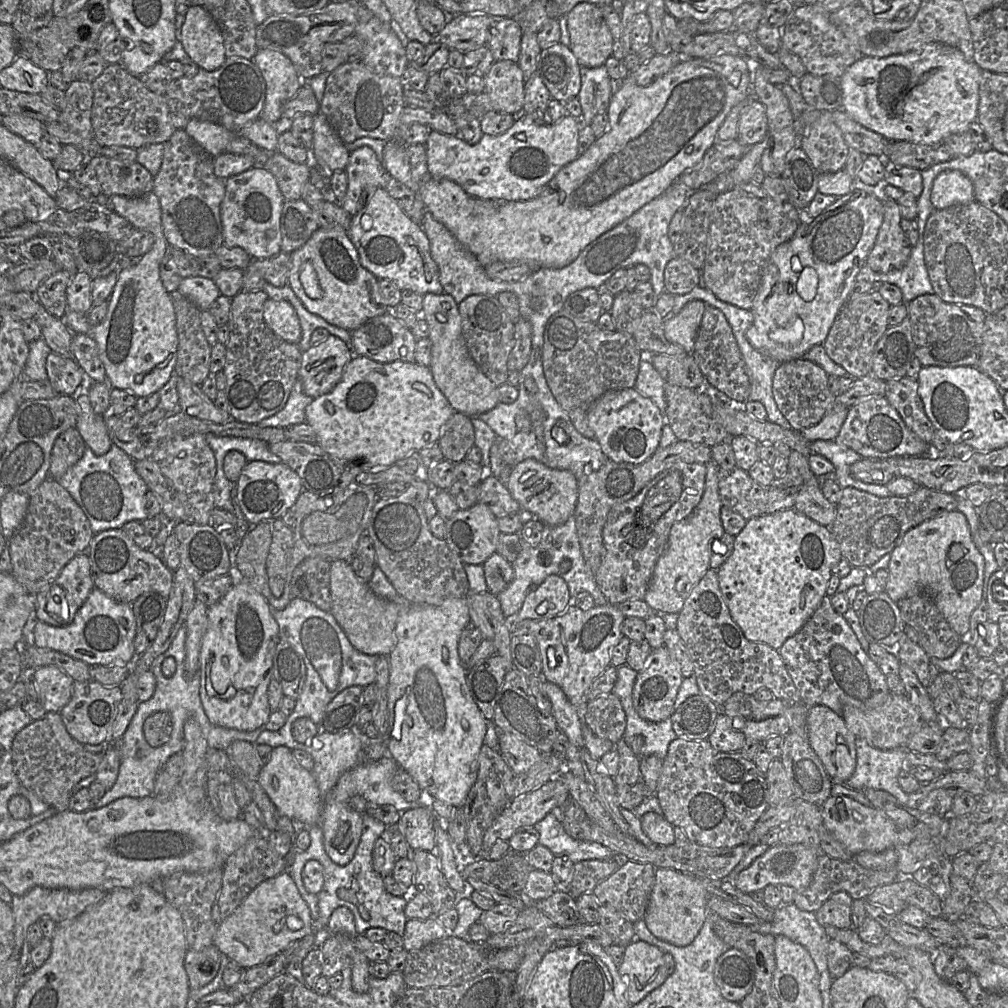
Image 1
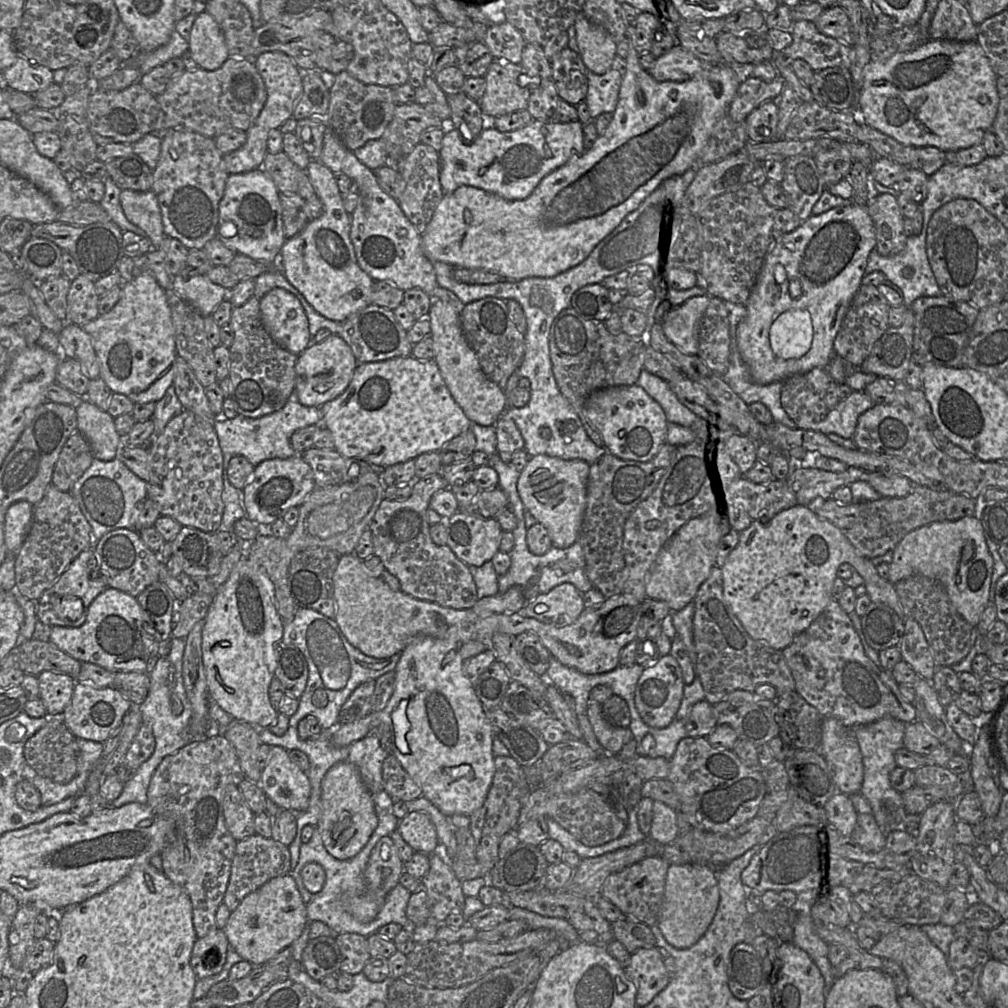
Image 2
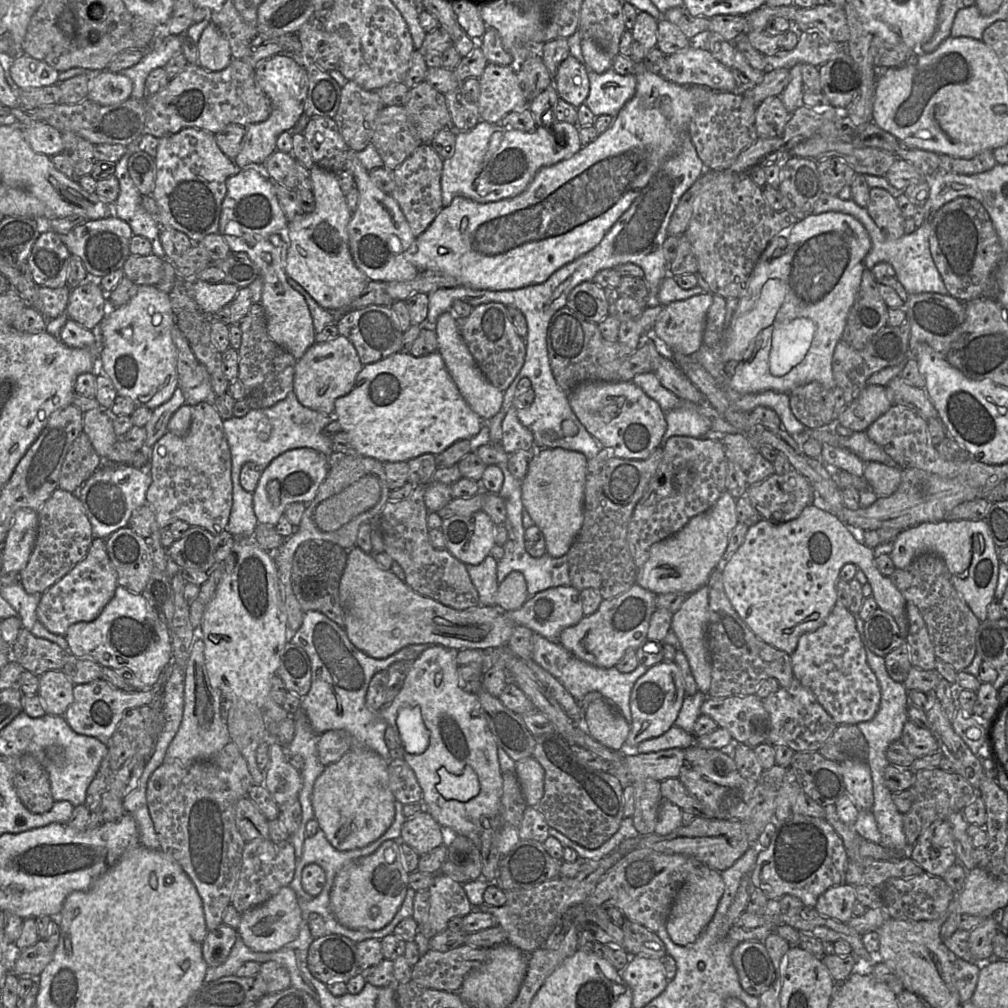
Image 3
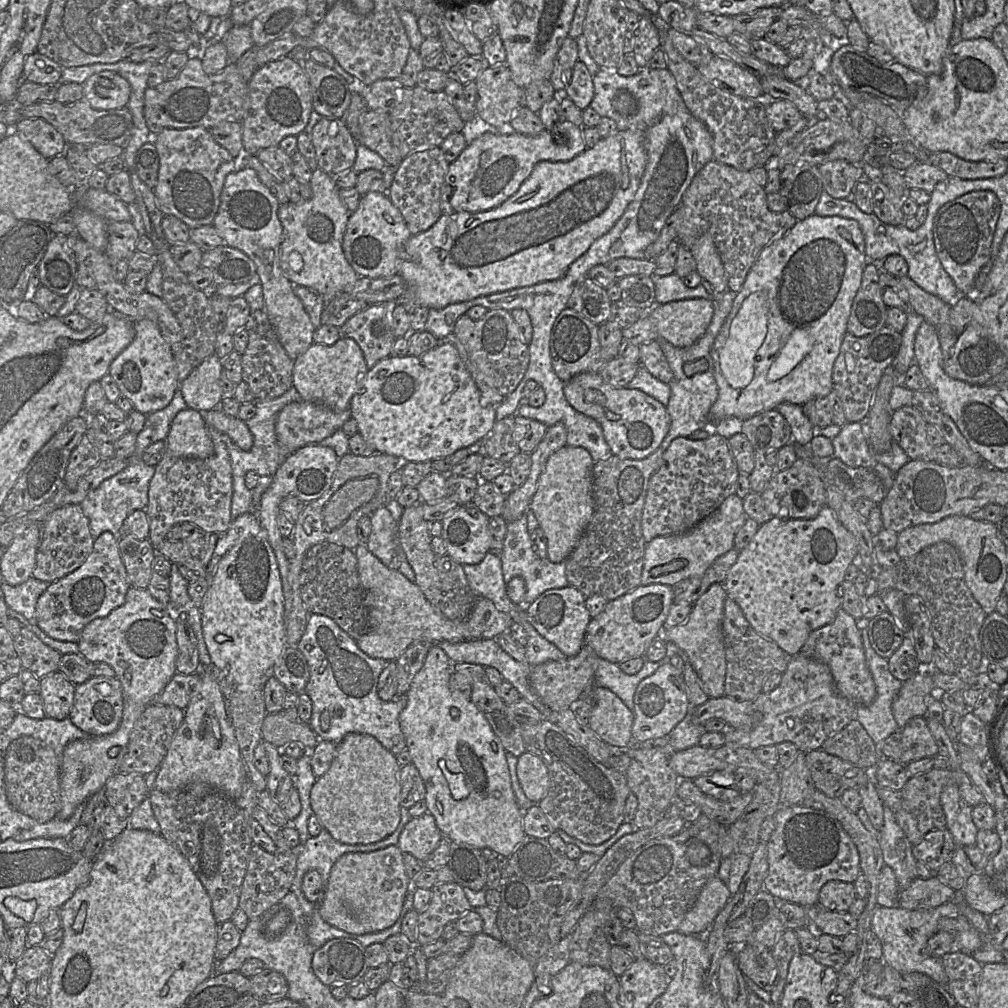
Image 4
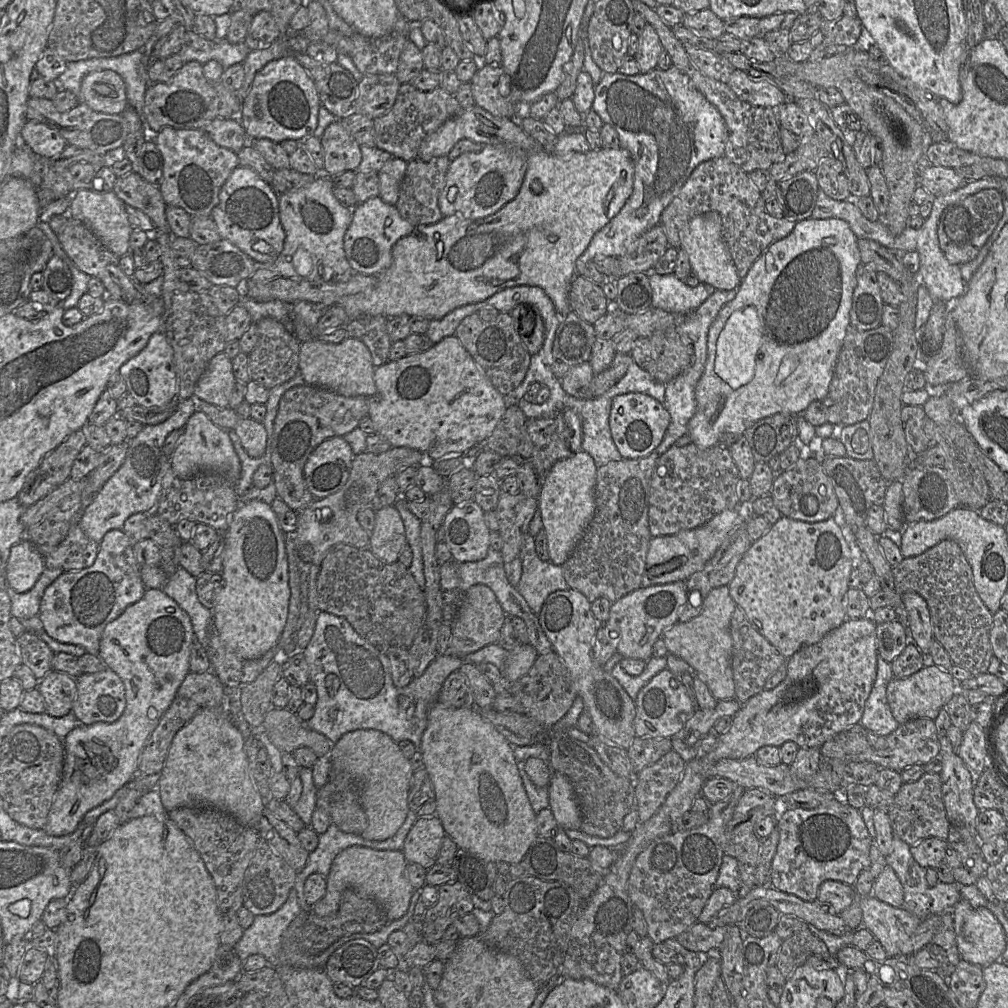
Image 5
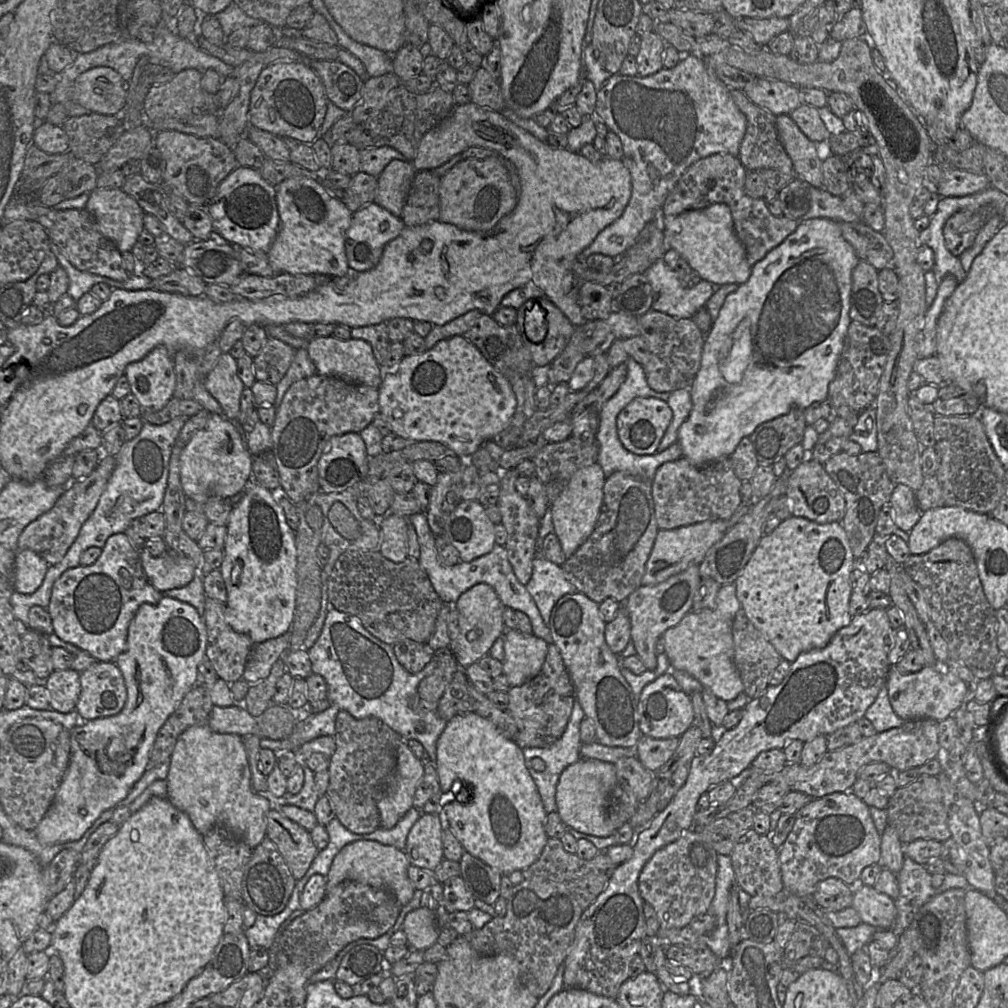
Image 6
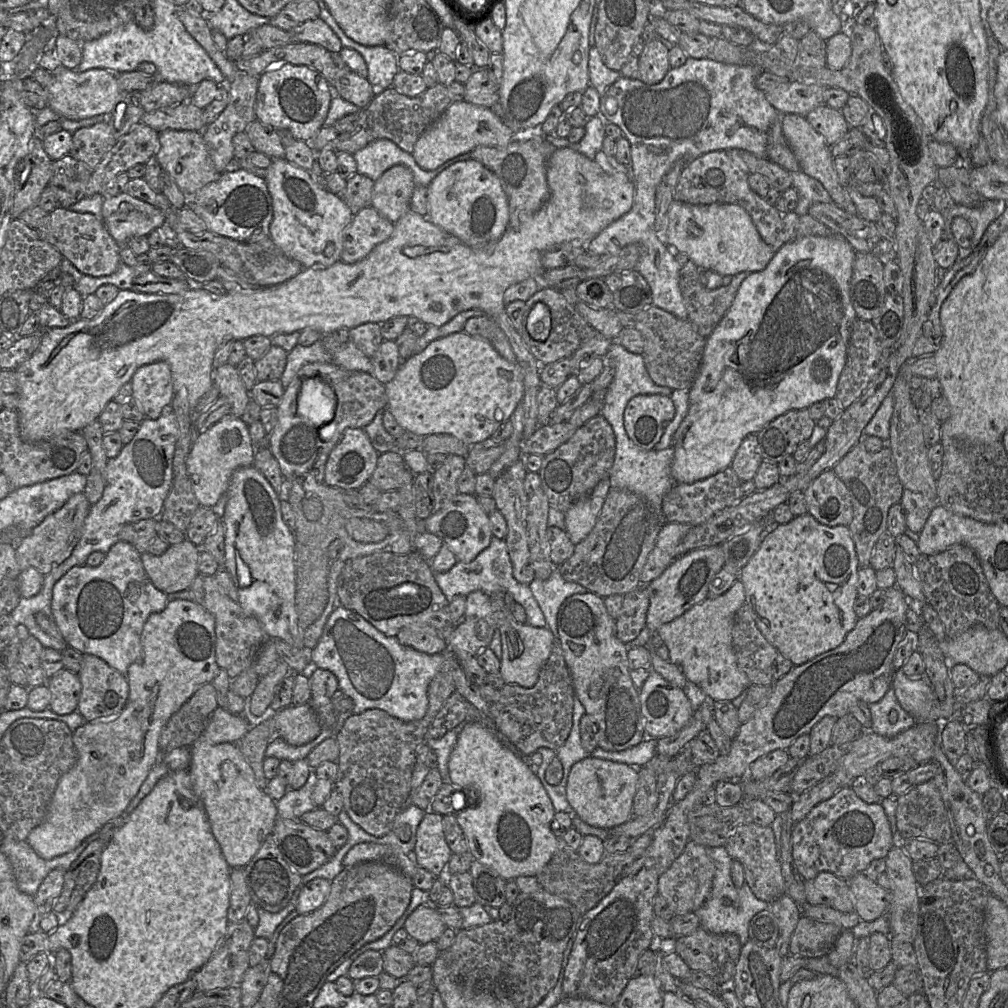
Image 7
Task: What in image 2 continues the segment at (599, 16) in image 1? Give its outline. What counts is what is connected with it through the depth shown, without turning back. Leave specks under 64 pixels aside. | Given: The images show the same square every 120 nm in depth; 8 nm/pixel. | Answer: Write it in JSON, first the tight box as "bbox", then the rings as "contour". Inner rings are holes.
{"bbox":[573,12,617,74],"contour":[[[580,12],[573,24],[576,31],[578,54],[586,68],[597,74],[605,74],[612,69],[617,44],[610,33],[591,21]]]}

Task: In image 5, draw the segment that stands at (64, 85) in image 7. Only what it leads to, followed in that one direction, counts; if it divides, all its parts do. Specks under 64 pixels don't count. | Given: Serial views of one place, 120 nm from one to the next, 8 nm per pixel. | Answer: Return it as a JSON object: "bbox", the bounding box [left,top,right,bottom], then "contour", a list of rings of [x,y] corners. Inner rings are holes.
{"bbox":[80,69,128,114],"contour":[[[109,69],[88,73],[81,82],[80,102],[96,112],[121,114],[128,105],[123,79]]]}

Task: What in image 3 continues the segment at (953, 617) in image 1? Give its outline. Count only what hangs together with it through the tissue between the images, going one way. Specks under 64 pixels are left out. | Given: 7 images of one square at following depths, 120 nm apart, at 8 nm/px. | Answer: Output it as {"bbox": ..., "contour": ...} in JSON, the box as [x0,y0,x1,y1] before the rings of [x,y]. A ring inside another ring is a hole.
{"bbox":[889,520,1000,622],"contour":[[[942,520],[923,522],[900,531],[889,555],[895,569],[905,568],[923,553],[941,556],[951,574],[954,588],[982,622],[987,619],[988,605],[995,599],[1000,564],[998,550],[984,520]]]}

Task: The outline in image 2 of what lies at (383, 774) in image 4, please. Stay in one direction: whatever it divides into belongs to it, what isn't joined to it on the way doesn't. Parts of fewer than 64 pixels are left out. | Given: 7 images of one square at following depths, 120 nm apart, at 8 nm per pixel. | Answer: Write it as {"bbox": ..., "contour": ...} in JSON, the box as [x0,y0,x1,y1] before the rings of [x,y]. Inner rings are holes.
{"bbox":[318,761,378,860],"contour":[[[349,761],[333,765],[321,782],[321,816],[318,828],[321,839],[328,853],[338,860],[347,860],[356,856],[366,845],[378,825],[373,796],[362,781],[358,768]]]}

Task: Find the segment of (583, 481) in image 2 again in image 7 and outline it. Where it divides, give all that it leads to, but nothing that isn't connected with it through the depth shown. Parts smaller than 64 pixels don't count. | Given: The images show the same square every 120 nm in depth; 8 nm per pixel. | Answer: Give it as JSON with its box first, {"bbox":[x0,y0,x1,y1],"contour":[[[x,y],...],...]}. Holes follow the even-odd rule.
{"bbox":[565,479,610,545],"contour":[[[609,479],[601,480],[592,492],[575,502],[565,514],[565,531],[574,545],[593,530],[610,490]]]}

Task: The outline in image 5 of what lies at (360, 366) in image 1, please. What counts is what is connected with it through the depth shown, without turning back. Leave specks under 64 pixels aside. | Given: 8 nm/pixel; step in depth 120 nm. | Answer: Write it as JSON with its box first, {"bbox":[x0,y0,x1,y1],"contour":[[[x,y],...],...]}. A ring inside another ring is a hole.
{"bbox":[368,335,507,461],"contour":[[[455,335],[445,337],[426,352],[407,355],[399,360],[388,361],[384,365],[377,367],[374,372],[374,381],[376,384],[376,393],[368,398],[368,416],[376,427],[376,433],[387,439],[392,447],[408,447],[422,452],[425,460],[435,461],[448,456],[463,456],[476,445],[484,444],[507,409],[506,398],[495,389],[482,368],[478,366]]]}

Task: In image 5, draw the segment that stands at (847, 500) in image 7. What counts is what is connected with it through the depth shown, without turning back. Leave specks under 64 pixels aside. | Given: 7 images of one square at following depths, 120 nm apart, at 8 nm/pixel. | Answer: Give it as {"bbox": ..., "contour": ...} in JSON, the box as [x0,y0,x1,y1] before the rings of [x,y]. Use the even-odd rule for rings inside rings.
{"bbox":[769,456,839,523],"contour":[[[822,456],[799,458],[793,468],[775,474],[769,495],[783,517],[807,523],[825,521],[835,515],[839,502],[822,467]]]}

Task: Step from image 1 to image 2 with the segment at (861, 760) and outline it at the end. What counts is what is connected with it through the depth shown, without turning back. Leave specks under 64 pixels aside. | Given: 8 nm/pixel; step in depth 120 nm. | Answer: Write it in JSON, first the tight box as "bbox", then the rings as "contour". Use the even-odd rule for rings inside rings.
{"bbox":[849,717,921,836],"contour":[[[884,717],[872,723],[849,727],[849,729],[853,729],[854,736],[860,747],[864,767],[864,777],[861,790],[859,793],[849,795],[849,797],[857,813],[873,813],[880,830],[886,836],[896,829],[905,829],[910,833],[915,833],[920,823],[921,815],[908,814],[904,809],[901,793],[896,791],[890,784],[890,773],[897,767],[894,754],[898,749],[904,747],[903,740],[905,727],[905,722],[892,717]]]}

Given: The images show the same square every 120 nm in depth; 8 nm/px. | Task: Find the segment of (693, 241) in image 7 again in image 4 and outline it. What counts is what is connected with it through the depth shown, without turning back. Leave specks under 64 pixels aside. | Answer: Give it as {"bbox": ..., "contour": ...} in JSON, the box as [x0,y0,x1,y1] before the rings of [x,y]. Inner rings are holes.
{"bbox":[690,234,728,294],"contour":[[[709,234],[701,236],[690,248],[696,261],[696,272],[708,281],[718,294],[728,290],[726,274],[718,250]]]}

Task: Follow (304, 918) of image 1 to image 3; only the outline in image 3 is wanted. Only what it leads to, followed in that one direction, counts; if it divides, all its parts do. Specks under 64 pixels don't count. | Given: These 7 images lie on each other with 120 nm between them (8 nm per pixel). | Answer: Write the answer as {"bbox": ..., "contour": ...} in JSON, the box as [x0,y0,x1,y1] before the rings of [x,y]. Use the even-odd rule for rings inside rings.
{"bbox":[236,886,302,952],"contour":[[[290,886],[281,888],[270,899],[241,914],[241,921],[236,930],[247,947],[256,952],[274,952],[296,939],[302,912],[298,898]]]}

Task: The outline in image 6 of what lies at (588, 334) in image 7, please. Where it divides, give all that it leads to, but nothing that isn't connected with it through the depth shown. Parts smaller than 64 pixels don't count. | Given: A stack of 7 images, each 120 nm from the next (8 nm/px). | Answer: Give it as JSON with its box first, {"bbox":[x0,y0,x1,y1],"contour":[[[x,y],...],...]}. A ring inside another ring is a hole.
{"bbox":[517,296,575,366],"contour":[[[546,296],[539,299],[530,299],[517,309],[517,329],[524,345],[530,351],[533,363],[536,366],[550,365],[565,349],[575,330],[575,326]],[[535,303],[543,308],[547,321],[547,334],[542,342],[531,342],[524,329],[525,313]]]}

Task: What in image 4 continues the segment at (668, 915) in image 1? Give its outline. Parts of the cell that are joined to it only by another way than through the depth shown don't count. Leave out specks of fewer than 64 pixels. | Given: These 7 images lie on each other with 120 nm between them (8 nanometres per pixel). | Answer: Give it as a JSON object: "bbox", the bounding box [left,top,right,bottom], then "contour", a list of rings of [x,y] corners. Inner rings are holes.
{"bbox":[677,875,731,935],"contour":[[[718,875],[710,878],[693,907],[686,913],[677,932],[683,935],[707,933],[731,896],[727,885]]]}

